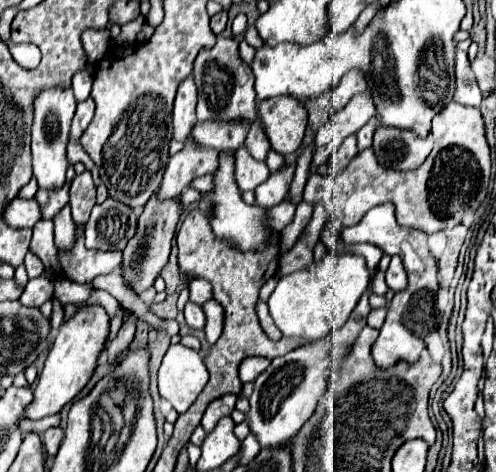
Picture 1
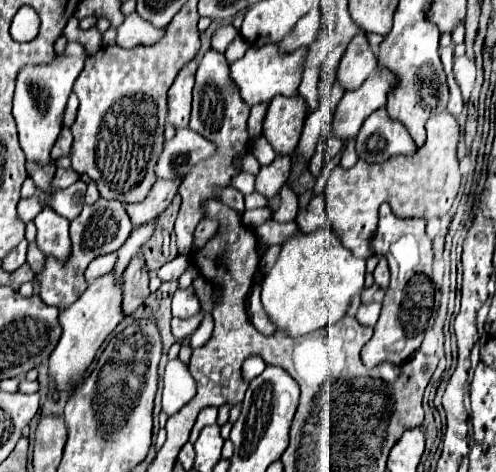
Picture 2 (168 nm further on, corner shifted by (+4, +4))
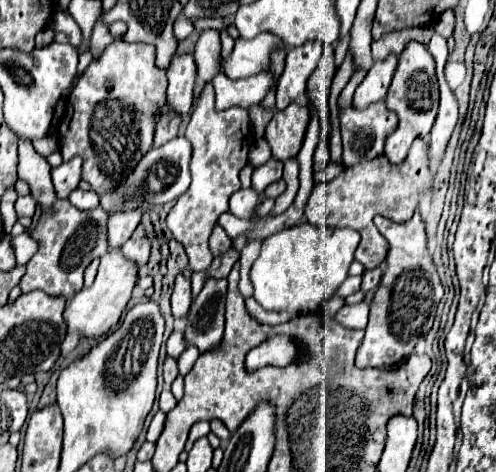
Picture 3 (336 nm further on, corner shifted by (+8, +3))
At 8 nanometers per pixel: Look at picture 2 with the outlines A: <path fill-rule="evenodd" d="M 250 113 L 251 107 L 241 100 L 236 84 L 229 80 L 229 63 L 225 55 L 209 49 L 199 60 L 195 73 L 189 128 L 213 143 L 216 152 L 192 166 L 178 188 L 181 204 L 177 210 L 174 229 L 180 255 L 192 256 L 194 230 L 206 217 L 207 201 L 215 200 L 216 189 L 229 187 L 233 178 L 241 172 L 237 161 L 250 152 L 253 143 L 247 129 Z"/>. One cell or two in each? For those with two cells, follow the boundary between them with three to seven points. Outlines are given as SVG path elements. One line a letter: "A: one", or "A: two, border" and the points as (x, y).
A: one

